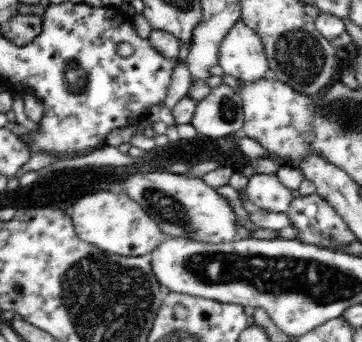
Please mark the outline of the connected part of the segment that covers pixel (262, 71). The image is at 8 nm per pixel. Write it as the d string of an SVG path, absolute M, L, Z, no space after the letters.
M241 20L222 44L219 65L240 82L256 83L273 77L264 44Z

